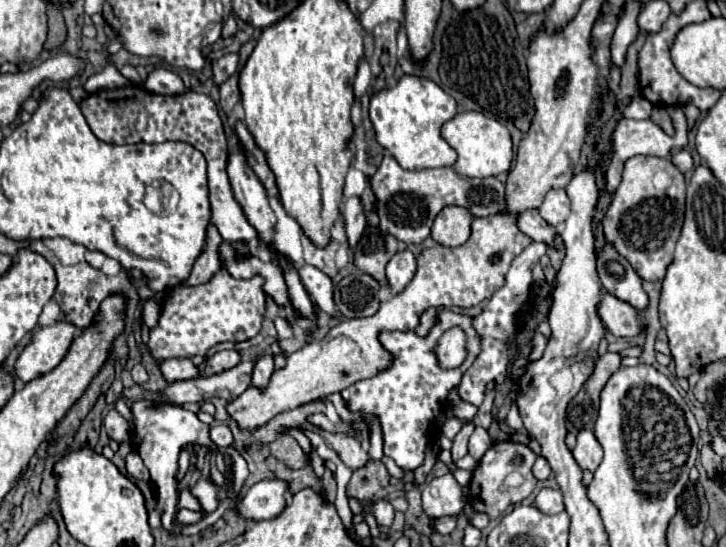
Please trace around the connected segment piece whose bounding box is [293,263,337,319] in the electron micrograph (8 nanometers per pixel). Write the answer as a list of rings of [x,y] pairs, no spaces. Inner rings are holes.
[[[293,263],[301,275],[301,281],[305,283],[307,291],[313,295],[317,307],[323,311],[323,315],[335,319],[335,307],[333,307],[333,289],[331,289],[331,279],[321,273],[319,269],[311,267],[311,265],[297,265]]]

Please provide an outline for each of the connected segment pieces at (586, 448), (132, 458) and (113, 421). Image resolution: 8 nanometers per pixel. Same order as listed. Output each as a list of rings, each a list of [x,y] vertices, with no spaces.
[[[581,431],[577,435],[577,445],[573,449],[575,461],[581,465],[581,469],[595,471],[603,459],[603,447],[599,445],[593,431]]]
[[[131,451],[131,453],[127,455],[127,473],[133,475],[135,479],[143,479],[143,481],[149,479],[149,471],[147,471],[147,467],[143,465],[143,461],[141,461],[141,457],[139,457],[137,451]]]
[[[109,411],[105,417],[105,429],[109,433],[109,437],[117,443],[127,443],[131,441],[131,431],[129,431],[129,423],[117,413],[117,411]]]

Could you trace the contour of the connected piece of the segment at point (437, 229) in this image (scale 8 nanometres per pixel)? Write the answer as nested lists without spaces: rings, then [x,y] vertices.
[[[457,205],[443,207],[433,223],[431,237],[447,247],[463,245],[471,235],[471,223],[473,215],[467,207],[457,207]]]

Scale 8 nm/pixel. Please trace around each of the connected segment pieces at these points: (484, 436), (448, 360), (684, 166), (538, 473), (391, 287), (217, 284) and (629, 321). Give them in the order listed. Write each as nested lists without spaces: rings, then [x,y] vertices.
[[[475,427],[475,431],[473,431],[473,435],[471,435],[471,439],[469,439],[469,455],[475,459],[475,461],[479,461],[481,459],[481,455],[491,447],[491,437],[489,437],[489,433],[483,429],[483,427]]]
[[[457,327],[449,329],[437,345],[437,359],[441,363],[441,367],[445,369],[453,369],[457,365],[463,363],[467,351],[465,351],[465,333]]]
[[[681,149],[681,151],[675,151],[675,153],[673,153],[673,157],[671,157],[671,161],[673,161],[673,163],[679,167],[679,171],[681,171],[681,173],[685,173],[685,171],[693,169],[691,155],[689,155],[689,151],[685,151],[685,149]]]
[[[537,457],[537,461],[535,461],[535,465],[533,465],[533,475],[537,477],[537,479],[547,479],[549,475],[551,475],[551,467],[549,467],[549,463],[547,463],[547,459],[545,457]]]
[[[409,249],[395,253],[387,263],[385,275],[387,275],[385,285],[387,291],[391,295],[399,295],[415,275],[415,255]]]
[[[221,267],[207,283],[189,287],[179,283],[171,287],[161,301],[161,317],[157,327],[151,329],[147,349],[155,361],[171,357],[203,357],[209,349],[225,341],[245,341],[259,333],[261,321],[267,309],[263,277],[233,279],[225,267]]]
[[[605,293],[597,303],[597,315],[603,321],[605,329],[615,337],[633,337],[643,331],[637,311],[633,311],[633,307],[627,303],[621,303],[611,293]]]

